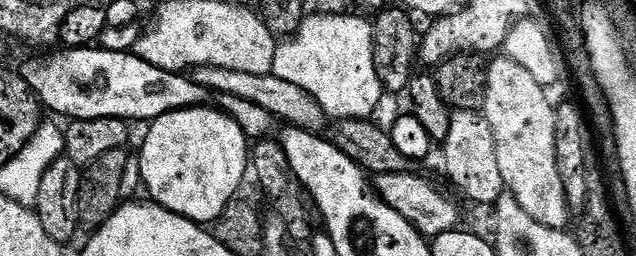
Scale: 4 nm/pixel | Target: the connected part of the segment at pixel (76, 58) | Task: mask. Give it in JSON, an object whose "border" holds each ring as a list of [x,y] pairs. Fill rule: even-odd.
{"border":[[[99,46],[58,50],[47,60],[30,60],[20,75],[43,109],[71,120],[116,118],[127,122],[153,122],[169,112],[203,103],[204,90],[189,75],[165,72],[130,52],[106,52]]]}

